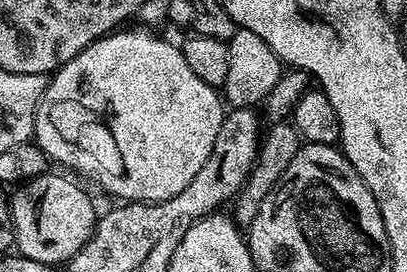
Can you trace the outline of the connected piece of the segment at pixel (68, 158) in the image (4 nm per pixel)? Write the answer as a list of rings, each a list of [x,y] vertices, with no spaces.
[[[116,30],[108,35],[93,41],[81,54],[77,54],[69,62],[65,62],[58,68],[47,81],[47,89],[37,106],[35,115],[34,143],[38,144],[45,153],[48,161],[64,164],[76,177],[84,176],[87,180],[96,180],[111,196],[116,196],[119,202],[146,202],[156,204],[162,200],[173,198],[173,194],[181,194],[193,178],[197,178],[197,170],[205,166],[205,158],[209,158],[209,150],[213,150],[213,142],[217,142],[217,130],[221,130],[221,122],[225,115],[225,104],[220,93],[211,88],[189,67],[185,62],[185,54],[178,43],[170,44],[167,40],[155,36],[154,31],[142,30],[143,32],[123,32]]]

